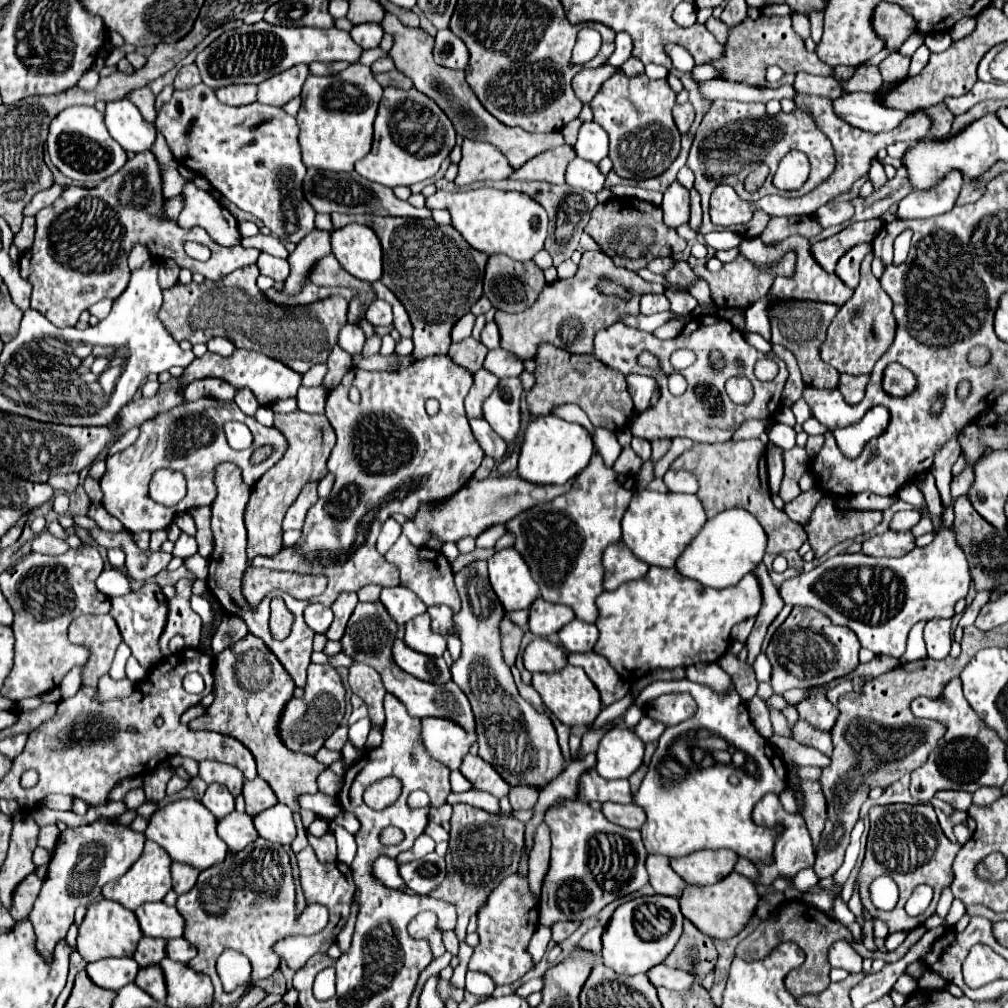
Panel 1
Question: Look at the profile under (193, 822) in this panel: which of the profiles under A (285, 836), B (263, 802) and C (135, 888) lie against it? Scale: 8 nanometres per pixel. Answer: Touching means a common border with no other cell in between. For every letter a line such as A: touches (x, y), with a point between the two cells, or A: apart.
A: apart
B: apart
C: touches (162, 847)

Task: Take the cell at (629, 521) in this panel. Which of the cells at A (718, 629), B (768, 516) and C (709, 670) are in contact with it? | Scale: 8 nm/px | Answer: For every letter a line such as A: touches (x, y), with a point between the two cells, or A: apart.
A: touches (662, 568)
B: touches (702, 506)
C: apart

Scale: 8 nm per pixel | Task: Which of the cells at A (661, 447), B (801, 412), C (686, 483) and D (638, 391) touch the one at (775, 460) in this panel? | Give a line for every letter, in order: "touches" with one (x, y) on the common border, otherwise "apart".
A: apart
B: apart
C: apart
D: apart

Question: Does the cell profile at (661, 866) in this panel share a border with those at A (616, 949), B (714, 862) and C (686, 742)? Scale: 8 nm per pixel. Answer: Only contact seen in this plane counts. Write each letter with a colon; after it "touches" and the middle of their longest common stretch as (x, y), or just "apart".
A: touches (666, 895)
B: touches (676, 872)
C: touches (659, 854)

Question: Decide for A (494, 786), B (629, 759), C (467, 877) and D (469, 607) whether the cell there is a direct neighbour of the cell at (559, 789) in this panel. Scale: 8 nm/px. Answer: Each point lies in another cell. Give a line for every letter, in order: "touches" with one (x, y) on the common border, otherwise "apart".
A: apart
B: touches (596, 760)
C: touches (523, 835)
D: touches (556, 778)

